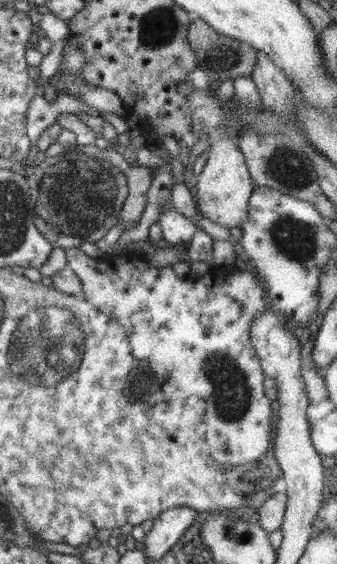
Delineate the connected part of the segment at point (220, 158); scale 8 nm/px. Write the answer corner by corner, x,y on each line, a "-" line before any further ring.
231,136
222,137
212,143
207,149
206,156
204,169
196,176
197,184
194,192
196,207
209,223
216,223
228,230
240,226
246,220
249,198
255,184
249,175
245,156

